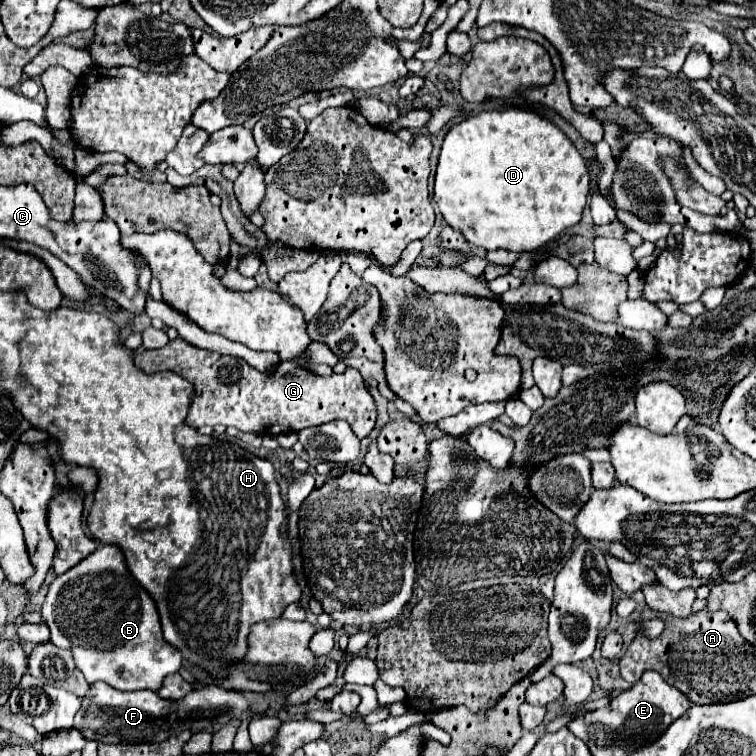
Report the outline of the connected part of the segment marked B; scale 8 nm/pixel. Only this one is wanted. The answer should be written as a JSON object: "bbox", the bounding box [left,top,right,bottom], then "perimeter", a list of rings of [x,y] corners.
{"bbox":[43,545,181,691],"perimeter":[[[99,545],[85,561],[79,561],[69,573],[55,577],[43,603],[43,619],[51,629],[51,643],[73,653],[77,669],[85,675],[87,683],[105,681],[119,691],[151,689],[157,691],[169,673],[181,669],[181,653],[163,639],[159,613],[153,597],[129,573],[125,555],[115,545]]]}

